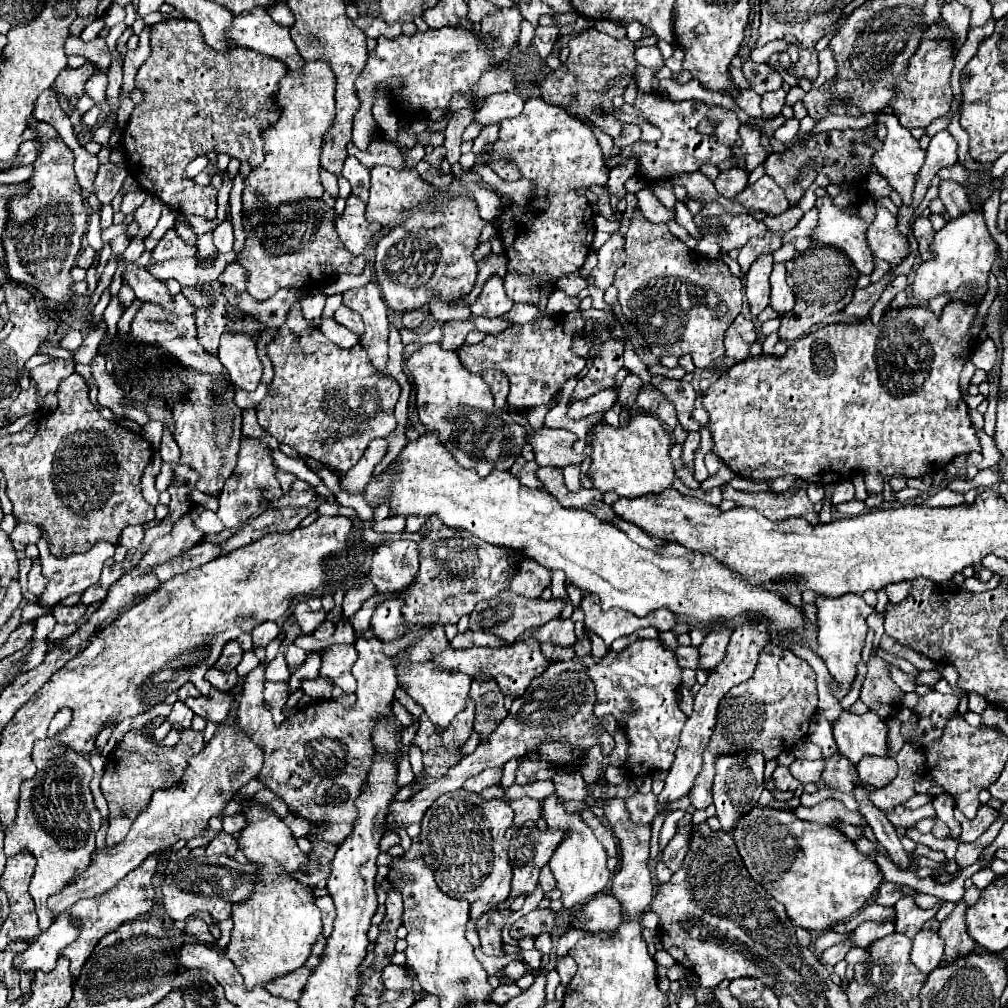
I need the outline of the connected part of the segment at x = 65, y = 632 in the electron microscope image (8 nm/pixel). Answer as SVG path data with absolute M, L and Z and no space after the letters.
M81 622L79 624L71 624L71 626L61 626L61 624L57 624L55 626L55 630L49 634L49 640L61 640L61 638L67 638L69 634L73 634L77 628L81 626Z

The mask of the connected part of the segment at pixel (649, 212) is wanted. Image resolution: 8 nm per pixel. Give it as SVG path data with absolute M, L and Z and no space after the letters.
M651 186L641 188L635 196L637 196L637 204L639 204L641 214L643 214L649 222L655 222L655 224L657 224L657 222L667 222L667 220L675 218L675 214L671 214L671 210L667 212L665 206L657 200L657 196L655 196L655 192L653 192Z

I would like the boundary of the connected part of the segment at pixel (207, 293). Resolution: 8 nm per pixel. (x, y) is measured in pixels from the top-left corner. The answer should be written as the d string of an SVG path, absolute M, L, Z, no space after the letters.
M219 282L209 284L195 284L195 286L183 286L183 296L197 308L193 312L195 324L197 324L197 340L203 344L207 354L217 356L219 336L223 334L227 326L227 298L225 288Z

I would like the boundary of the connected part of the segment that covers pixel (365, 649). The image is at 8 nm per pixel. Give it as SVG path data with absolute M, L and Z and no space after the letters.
M357 638L355 648L359 652L357 662L353 664L353 676L357 678L357 702L351 708L345 708L335 700L317 700L299 708L283 724L275 726L269 710L263 706L265 666L257 666L249 672L239 698L237 720L251 740L265 750L265 762L259 778L285 800L289 812L307 818L311 824L355 822L355 800L361 796L375 760L371 734L377 726L377 710L387 710L387 720L399 728L395 764L399 764L403 756L401 734L405 728L391 712L393 686L397 684L393 662L383 654L377 638Z

